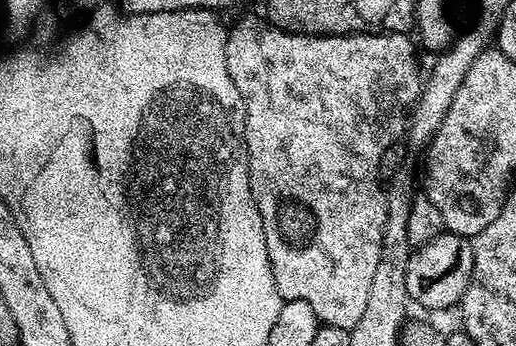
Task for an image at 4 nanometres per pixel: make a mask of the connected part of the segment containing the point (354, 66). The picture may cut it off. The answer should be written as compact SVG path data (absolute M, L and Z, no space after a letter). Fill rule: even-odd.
M255 16L237 21L235 29L232 27L227 33L227 65L245 106L243 147L247 157L247 173L255 205L261 214L271 273L284 301L309 302L309 306L313 306L313 314L317 314L323 324L350 330L365 312L365 302L369 300L369 286L373 286L373 274L377 274L377 262L381 259L381 242L387 217L387 188L379 175L379 159L387 148L400 143L409 109L418 98L421 87L421 72L419 76L419 64L415 61L415 48L411 45L411 38L402 32L382 30L368 30L345 36L313 36L286 31L266 19L258 20Z

